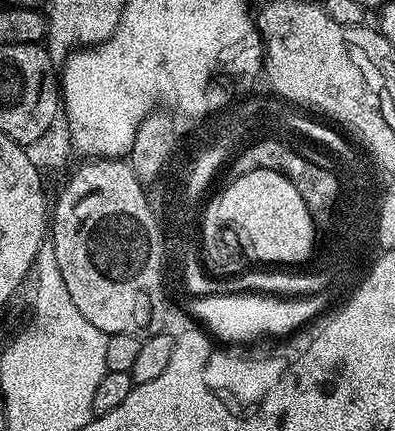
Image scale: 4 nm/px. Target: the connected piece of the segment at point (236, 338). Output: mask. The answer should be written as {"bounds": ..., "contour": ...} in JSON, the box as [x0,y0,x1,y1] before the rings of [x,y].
{"bounds":[188,292,325,343],"contour":[[[222,292],[194,297],[188,303],[189,310],[198,318],[200,325],[218,343],[257,342],[260,338],[281,338],[300,326],[305,326],[325,306],[324,293],[305,297],[278,297],[276,294],[254,292]]]}

